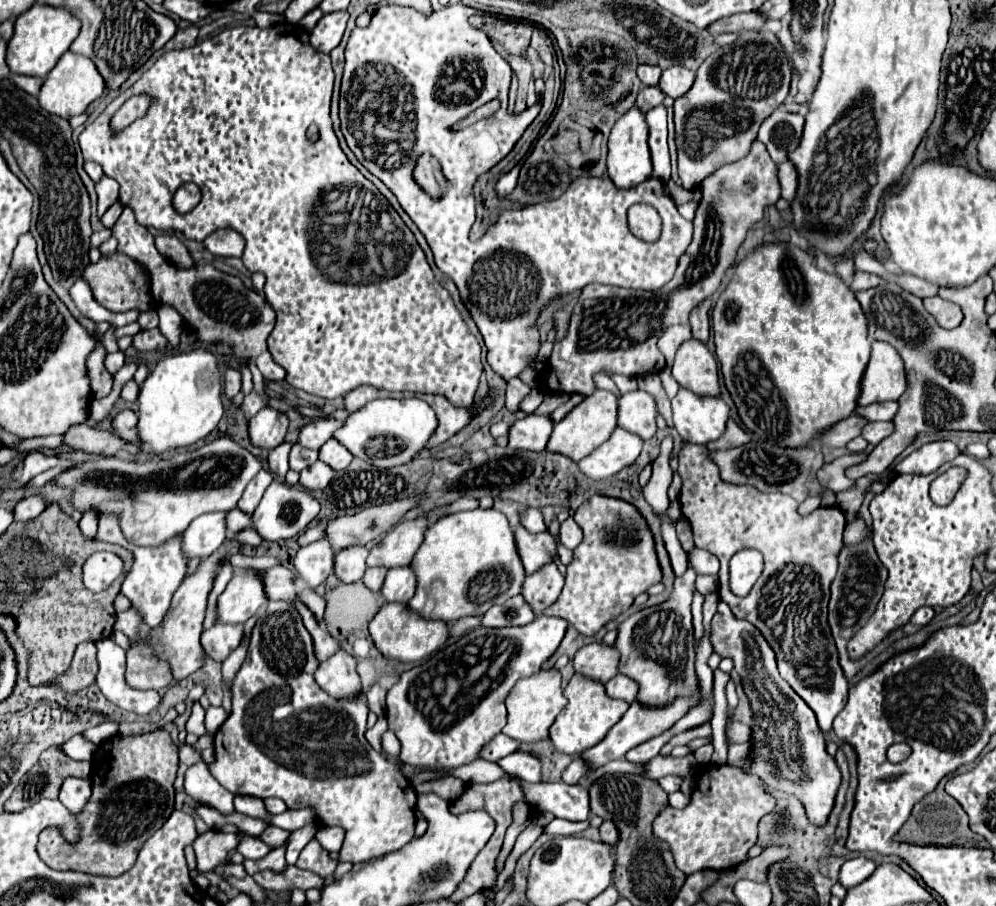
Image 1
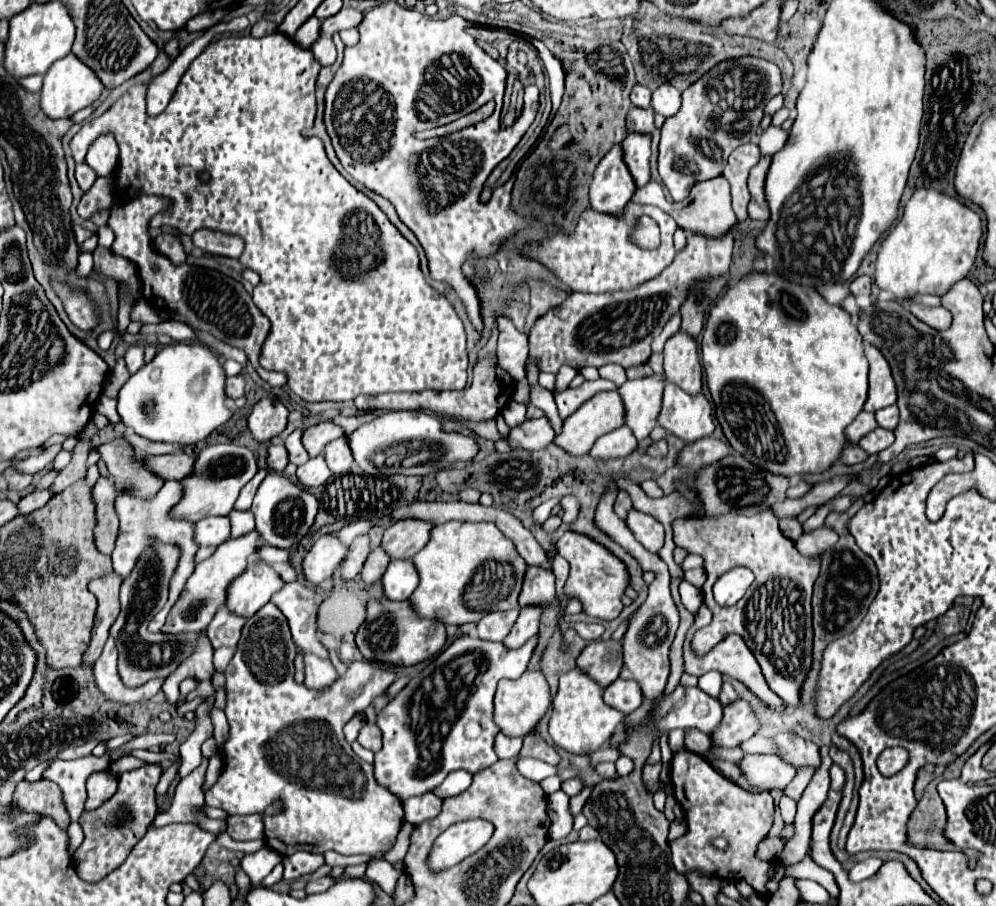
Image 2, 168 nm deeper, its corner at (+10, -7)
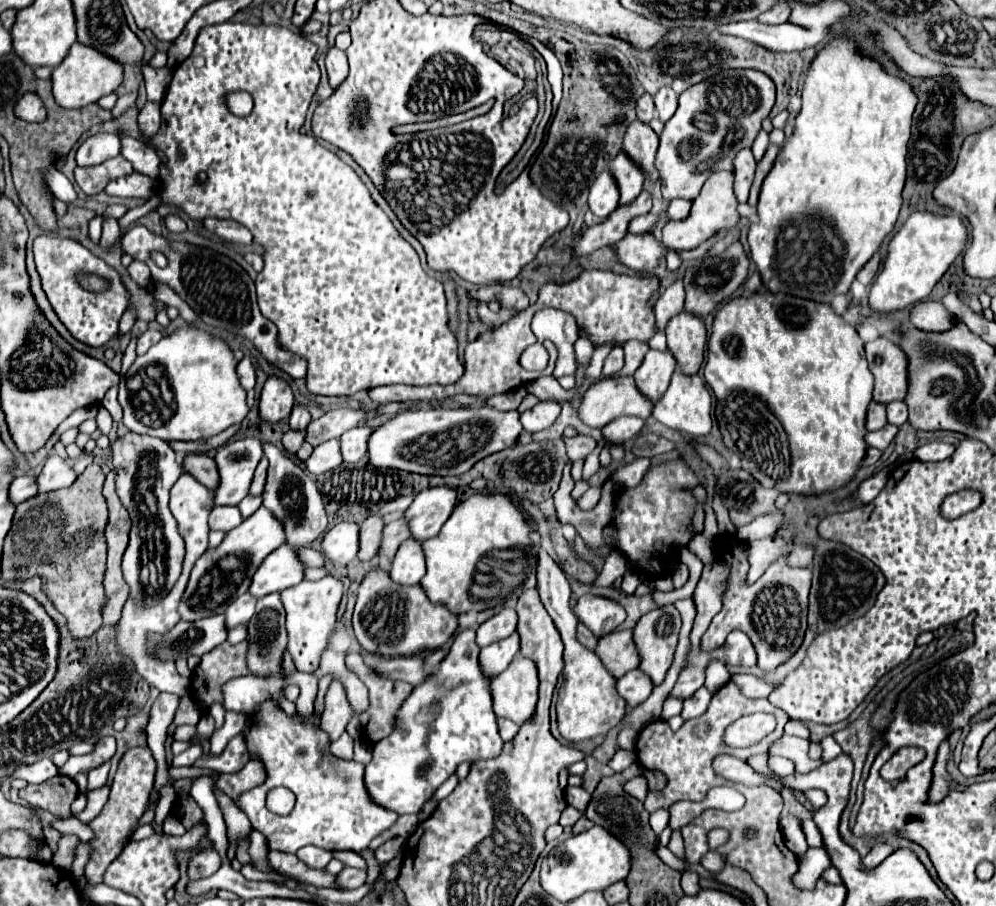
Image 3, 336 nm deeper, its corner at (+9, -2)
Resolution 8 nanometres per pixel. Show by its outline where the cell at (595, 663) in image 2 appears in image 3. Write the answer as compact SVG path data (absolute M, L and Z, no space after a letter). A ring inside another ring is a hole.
M615 630L607 634L599 640L595 652L615 678L621 678L641 662L641 656L633 642L633 630Z

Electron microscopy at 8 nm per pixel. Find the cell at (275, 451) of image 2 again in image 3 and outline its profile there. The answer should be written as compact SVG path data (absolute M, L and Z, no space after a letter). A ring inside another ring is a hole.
M289 428L287 432L285 432L285 436L283 436L283 446L285 446L285 450L289 452L289 454L295 454L299 448L301 448L301 444L305 442L305 430L293 430L293 428Z

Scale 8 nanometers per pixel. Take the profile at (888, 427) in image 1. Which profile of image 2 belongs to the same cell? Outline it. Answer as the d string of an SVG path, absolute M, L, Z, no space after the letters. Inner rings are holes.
M876 427L876 429L870 431L868 435L864 435L864 437L858 441L858 445L860 445L868 455L872 455L872 453L880 453L880 451L886 449L888 445L892 445L892 441L894 441L894 433L892 433L892 431L882 429L882 427Z

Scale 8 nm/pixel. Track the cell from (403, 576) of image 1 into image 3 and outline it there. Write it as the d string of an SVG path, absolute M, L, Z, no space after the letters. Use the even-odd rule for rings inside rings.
M409 538L399 546L395 554L391 566L391 578L397 584L419 584L423 576L425 576L425 556L421 542Z

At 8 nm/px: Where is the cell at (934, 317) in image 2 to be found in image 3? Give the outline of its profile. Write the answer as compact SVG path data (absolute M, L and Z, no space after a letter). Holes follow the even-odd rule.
M921 302L911 310L911 324L923 332L947 332L955 318L941 302Z

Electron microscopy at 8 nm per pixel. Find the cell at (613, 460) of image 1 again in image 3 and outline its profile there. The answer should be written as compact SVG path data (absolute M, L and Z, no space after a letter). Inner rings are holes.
M619 416L619 418L611 420L601 432L609 442L625 442L625 440L637 436L641 428L643 428L641 418L637 418L637 416Z

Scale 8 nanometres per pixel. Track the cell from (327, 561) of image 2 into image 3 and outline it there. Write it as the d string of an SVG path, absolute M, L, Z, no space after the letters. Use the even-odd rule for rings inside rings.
M339 522L323 538L323 554L335 562L335 566L345 566L359 552L359 524Z

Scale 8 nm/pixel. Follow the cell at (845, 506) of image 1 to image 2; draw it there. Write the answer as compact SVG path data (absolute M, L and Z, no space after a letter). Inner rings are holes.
M820 527L810 533L802 533L802 537L796 541L796 547L802 555L822 555L836 541L838 533L832 527Z

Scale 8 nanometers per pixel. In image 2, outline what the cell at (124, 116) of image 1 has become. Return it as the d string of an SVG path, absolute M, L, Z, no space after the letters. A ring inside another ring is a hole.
M106 133L100 135L88 149L86 163L100 175L100 177L110 177L112 171L116 169L116 159L118 159L118 147L114 147L114 135Z

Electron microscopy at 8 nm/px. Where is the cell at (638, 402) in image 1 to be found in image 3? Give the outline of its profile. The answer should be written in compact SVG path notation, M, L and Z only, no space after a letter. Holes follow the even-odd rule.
M649 350L647 356L643 358L643 364L635 372L637 388L655 402L667 390L675 368L677 368L677 362L669 350L665 352Z

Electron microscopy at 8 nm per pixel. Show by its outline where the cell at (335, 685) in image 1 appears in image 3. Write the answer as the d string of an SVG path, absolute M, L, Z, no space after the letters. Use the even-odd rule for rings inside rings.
M327 576L317 582L303 580L297 586L291 586L281 592L281 600L287 612L287 634L289 634L289 652L293 656L293 662L299 672L311 674L317 670L317 662L321 656L321 650L327 648L327 636L335 628L337 620L337 608L343 596L343 584L335 576Z

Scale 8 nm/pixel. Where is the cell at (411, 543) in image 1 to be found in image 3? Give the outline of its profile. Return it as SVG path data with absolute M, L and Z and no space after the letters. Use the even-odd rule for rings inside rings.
M437 486L419 492L405 512L405 518L409 518L411 526L411 536L419 542L437 536L441 526L453 512L455 502L457 492L449 486Z

